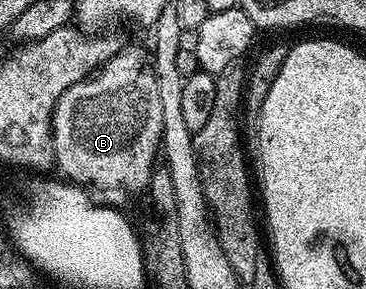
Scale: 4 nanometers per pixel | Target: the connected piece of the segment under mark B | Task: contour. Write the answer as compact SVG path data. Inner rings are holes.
M123 47L99 70L78 82L58 98L52 115L52 150L59 175L74 184L96 188L125 188L128 192L143 193L151 182L151 174L158 164L163 134L162 105L158 98L155 66L149 53L140 48Z

